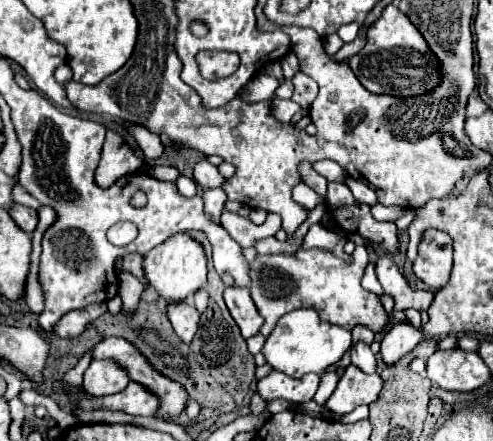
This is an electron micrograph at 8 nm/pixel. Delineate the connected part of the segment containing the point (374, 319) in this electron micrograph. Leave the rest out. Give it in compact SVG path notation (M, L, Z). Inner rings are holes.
M360 246L360 258L354 258L352 262L344 262L326 250L298 250L296 256L258 256L256 262L252 262L250 294L260 316L264 318L260 334L270 336L276 322L300 306L314 308L322 320L348 330L356 324L364 324L372 332L380 332L388 318L380 298L370 290L364 290L360 284L366 264L368 252L364 246Z

